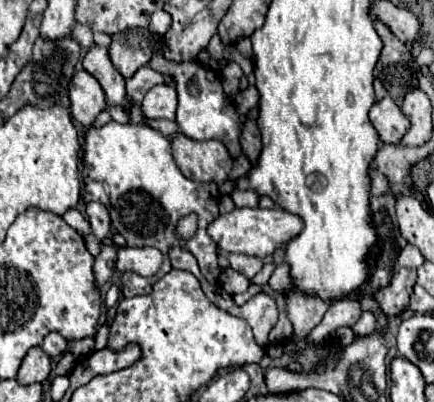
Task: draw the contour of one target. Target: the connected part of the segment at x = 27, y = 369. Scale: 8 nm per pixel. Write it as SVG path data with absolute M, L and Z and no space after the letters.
M33 347L33 349L29 349L29 353L25 355L25 359L19 367L17 381L19 381L19 385L43 383L43 381L47 381L49 373L51 373L49 355L41 347Z

